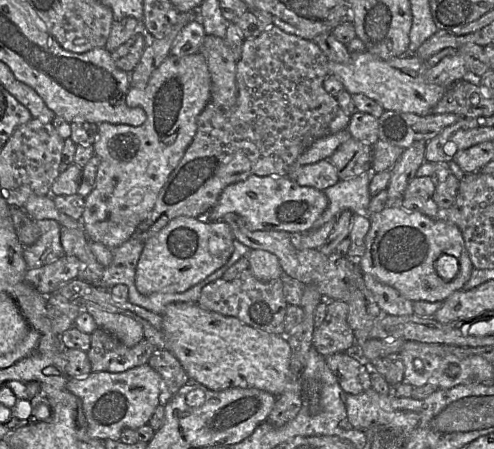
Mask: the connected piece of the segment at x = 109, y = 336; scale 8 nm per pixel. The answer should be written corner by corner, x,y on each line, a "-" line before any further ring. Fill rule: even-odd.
96,328
90,334
90,348
87,351
87,357
92,372
123,372
147,363
155,348
145,338
136,345
127,347
112,333

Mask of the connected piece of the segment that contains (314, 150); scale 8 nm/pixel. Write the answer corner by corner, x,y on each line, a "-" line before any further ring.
346,128
335,134
316,140
296,159
286,174
286,177
295,181
303,165
315,163
322,159
329,159
334,151
351,137
349,130

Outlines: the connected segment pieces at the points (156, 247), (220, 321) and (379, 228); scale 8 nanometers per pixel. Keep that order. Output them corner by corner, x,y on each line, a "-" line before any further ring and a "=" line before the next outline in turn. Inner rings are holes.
179,216
144,243
135,273
135,286
144,295
182,293
226,264
233,253
234,236
223,221
=
169,303
162,315
162,329
166,350
180,362
190,380
196,381
210,390
227,388
257,388
280,395
289,383
291,348
288,340
241,322
238,318
201,308
197,303
=
399,204
386,207
380,212
369,213
370,229
365,236
366,250
359,259
359,267
363,273
374,276
380,282
395,288
403,297
414,301
443,302
455,291
463,289
474,270
468,250
460,229
444,216
431,219
417,212
407,211
-
441,255
454,256
459,262
459,272
451,281
443,280
435,270
435,262

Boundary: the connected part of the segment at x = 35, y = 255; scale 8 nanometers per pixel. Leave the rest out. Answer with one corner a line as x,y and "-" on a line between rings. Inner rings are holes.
37,220
38,240
24,248
23,257
29,269
51,264
64,255
61,245
61,226
56,220

